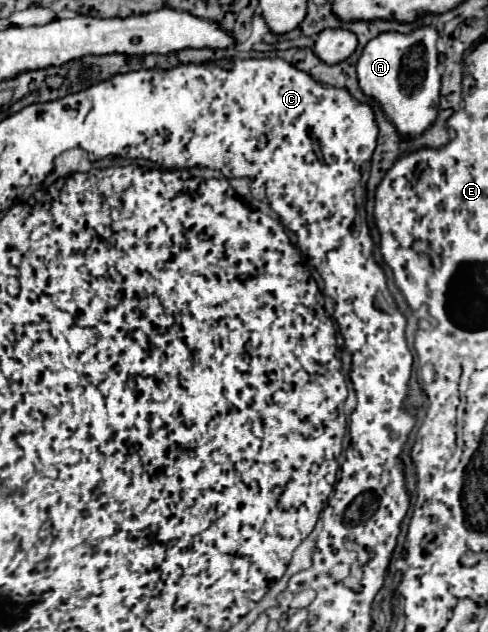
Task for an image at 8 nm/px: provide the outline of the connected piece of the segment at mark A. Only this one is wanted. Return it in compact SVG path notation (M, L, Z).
M420 26L410 34L382 32L372 38L358 60L358 82L366 96L376 98L382 104L384 114L392 120L400 134L420 136L438 114L440 98L440 74L438 74L438 30L432 26Z

